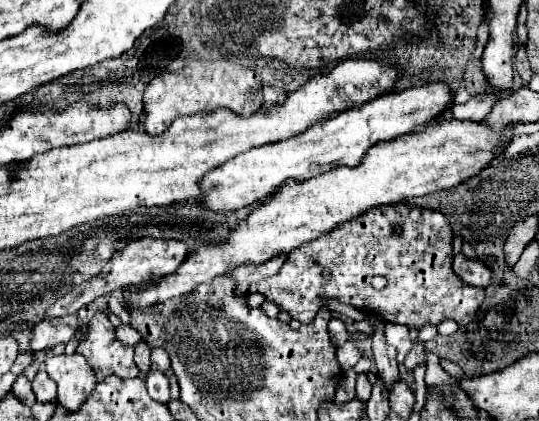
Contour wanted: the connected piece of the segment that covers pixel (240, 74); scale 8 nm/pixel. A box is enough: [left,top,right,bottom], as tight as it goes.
[145,57,263,135]

